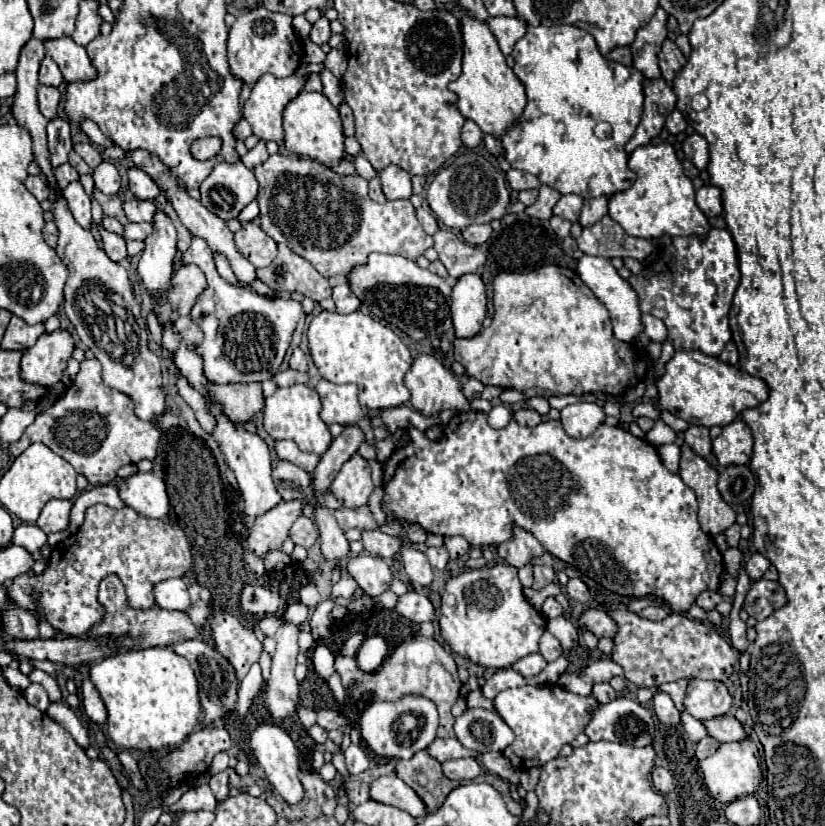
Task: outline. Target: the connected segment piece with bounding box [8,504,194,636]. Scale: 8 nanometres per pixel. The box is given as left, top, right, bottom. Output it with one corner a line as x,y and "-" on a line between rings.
96,504
86,510
86,520
80,530
54,546
46,572
38,576
18,576
8,586
8,596
12,596
12,600
22,608
36,612
32,596
34,592
40,592
42,612
52,628
66,636
84,636
88,628
100,622
102,608
96,594
98,584
106,576
116,574
122,580
128,602
134,608
150,608
156,604
152,584
172,576
184,576
192,568
192,562
192,548
182,528
170,522
142,518
128,506
118,510

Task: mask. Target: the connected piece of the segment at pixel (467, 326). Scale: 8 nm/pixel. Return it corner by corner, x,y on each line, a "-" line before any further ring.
478,274
456,280
452,288
452,322
458,338
474,338
486,318
486,288

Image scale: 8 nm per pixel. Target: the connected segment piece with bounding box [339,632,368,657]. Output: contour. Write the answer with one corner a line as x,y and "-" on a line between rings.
356,633
351,635
344,643
343,648
339,651
339,655
343,656
355,656
359,646
368,636
368,633

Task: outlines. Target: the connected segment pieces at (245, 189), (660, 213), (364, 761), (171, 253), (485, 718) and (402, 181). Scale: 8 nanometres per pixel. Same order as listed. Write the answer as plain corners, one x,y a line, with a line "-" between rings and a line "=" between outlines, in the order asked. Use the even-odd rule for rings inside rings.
242,162
218,164
210,176
200,184
200,202
218,218
238,218
244,206
248,206
258,194
258,182
254,172
=
668,142
636,148
628,160
628,166
638,178
628,190
608,198
608,214
614,222
618,222
630,236
640,236
646,240
654,240
662,234
706,236
710,224
694,200
694,184
686,178
684,168
=
350,744
344,750
344,756
346,756
346,768
348,768
350,774
362,774
364,770
370,768
368,754
360,746
356,746
356,744
=
156,210
152,224
154,232
144,240
146,248
138,264
138,274
144,288
150,290
154,298
162,298
162,294
170,286
170,278
174,272
176,228
164,210
=
468,708
462,716
458,716
454,732
462,746
478,754
502,752
514,740
508,724
504,724
494,710
482,708
=
388,166
380,174
382,190
386,200
400,200
400,198
410,198
412,196
412,184
410,184
410,174
404,172
402,168

